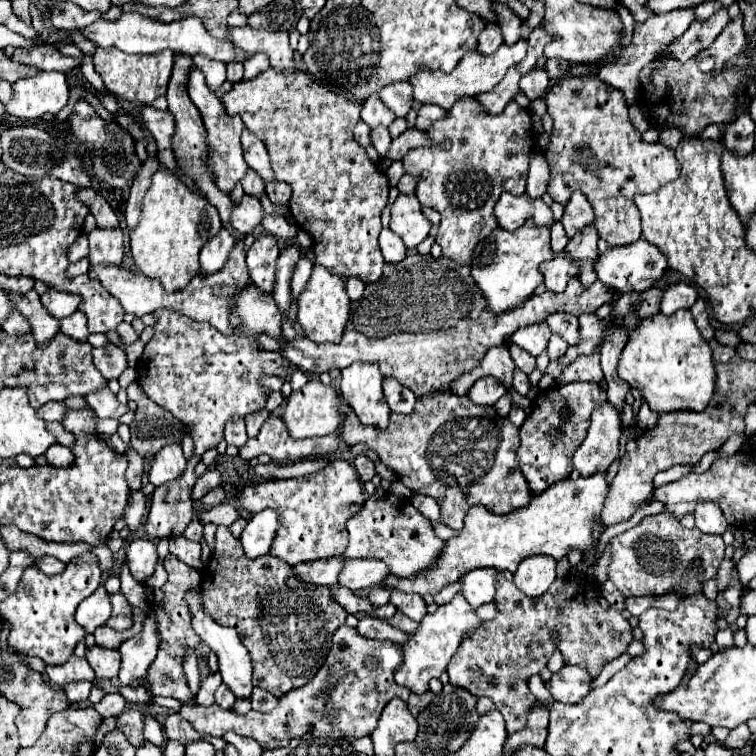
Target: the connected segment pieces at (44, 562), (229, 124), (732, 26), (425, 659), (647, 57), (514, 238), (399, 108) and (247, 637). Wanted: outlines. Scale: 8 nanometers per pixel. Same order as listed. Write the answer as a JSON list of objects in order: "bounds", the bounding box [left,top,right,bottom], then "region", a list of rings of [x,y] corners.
[{"bounds":[34,556,64,574],"region":[[[44,556],[44,558],[40,558],[38,562],[34,562],[34,566],[38,568],[38,570],[42,570],[44,574],[60,574],[62,570],[64,570],[64,562],[60,562],[58,558],[54,558],[54,556]]]},{"bounds":[188,68,248,192],"region":[[[194,68],[192,74],[190,74],[190,82],[188,82],[188,94],[192,98],[192,102],[196,104],[196,108],[200,110],[202,114],[202,120],[204,120],[204,128],[206,128],[206,144],[208,144],[208,168],[212,170],[212,176],[216,180],[216,186],[226,192],[226,190],[232,190],[234,184],[238,180],[242,180],[242,176],[246,174],[248,170],[248,164],[244,162],[244,156],[242,156],[242,148],[240,148],[240,134],[242,134],[242,128],[244,128],[244,122],[242,118],[238,116],[228,116],[226,110],[222,108],[222,102],[220,98],[208,90],[206,82],[204,82],[204,74]]]},{"bounds":[710,14,746,72],"region":[[[738,14],[734,20],[728,22],[728,26],[722,30],[722,34],[714,40],[714,44],[710,46],[712,48],[712,58],[716,60],[716,66],[714,66],[714,72],[720,72],[722,66],[738,56],[742,52],[742,48],[746,48],[746,36],[744,36],[744,30],[742,30],[742,24],[744,24],[744,16]]]},{"bounds":[394,594,480,694],"region":[[[456,594],[448,604],[438,606],[434,614],[426,614],[420,620],[418,630],[410,634],[406,644],[402,644],[404,660],[402,660],[402,666],[394,672],[394,680],[400,686],[410,688],[414,694],[428,692],[430,678],[438,678],[448,668],[448,662],[452,654],[458,650],[460,640],[468,634],[468,630],[476,628],[478,624],[480,624],[480,618],[476,616],[474,608],[466,602],[462,594]]]},{"bounds":[598,8,696,104],"region":[[[678,8],[678,10],[672,10],[672,12],[666,12],[666,14],[660,14],[660,16],[654,16],[654,18],[648,18],[652,22],[644,22],[644,24],[636,24],[636,30],[634,30],[634,40],[632,44],[628,46],[622,46],[620,52],[618,52],[618,58],[614,58],[610,64],[602,66],[598,76],[602,82],[622,90],[626,94],[626,102],[628,104],[636,104],[638,100],[638,88],[640,88],[640,80],[638,80],[638,74],[640,70],[650,64],[654,60],[654,56],[658,52],[662,52],[672,40],[676,40],[678,36],[682,36],[682,32],[686,32],[686,28],[696,20],[694,16],[694,10],[692,8]]]},{"bounds":[472,222,554,312],"region":[[[526,222],[514,232],[496,228],[474,248],[472,264],[478,266],[472,266],[472,278],[488,300],[490,310],[508,312],[522,306],[524,300],[534,294],[536,286],[544,280],[538,272],[538,266],[550,258],[554,258],[554,252],[550,248],[550,228],[540,228],[534,222]]]},{"bounds":[378,82,412,116],"region":[[[396,82],[378,92],[382,102],[396,114],[396,116],[406,116],[408,110],[412,108],[412,86],[410,82]]]},{"bounds":[202,526,346,698],"region":[[[218,526],[216,552],[202,572],[202,600],[206,612],[220,624],[238,630],[252,658],[252,684],[276,698],[304,686],[320,670],[332,646],[334,632],[344,624],[346,610],[338,606],[326,586],[302,582],[292,566],[270,554],[248,560],[228,526]]]}]

